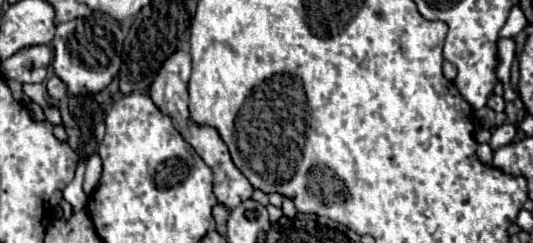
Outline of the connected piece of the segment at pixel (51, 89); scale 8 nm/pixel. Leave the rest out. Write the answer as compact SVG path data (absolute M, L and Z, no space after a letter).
M51 77L47 81L47 95L53 99L63 99L67 95L65 85L63 85L63 81L59 81L59 77Z

